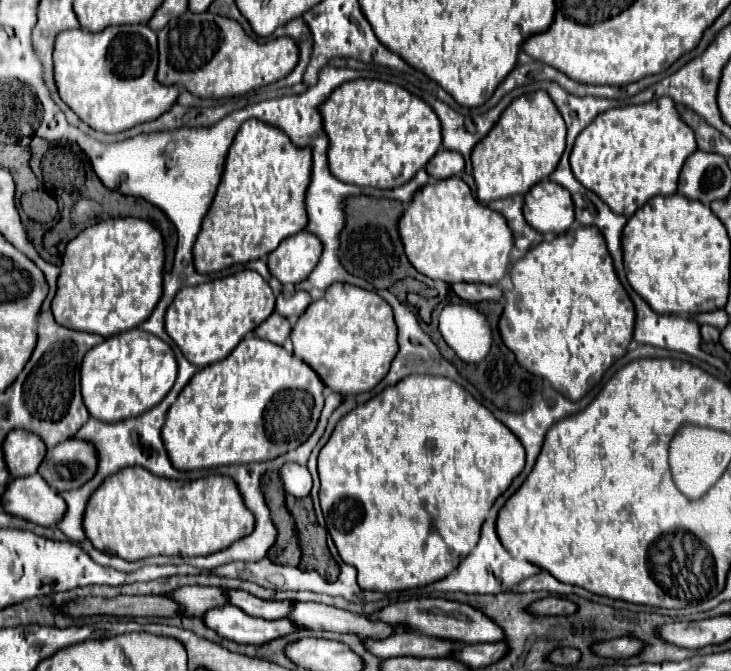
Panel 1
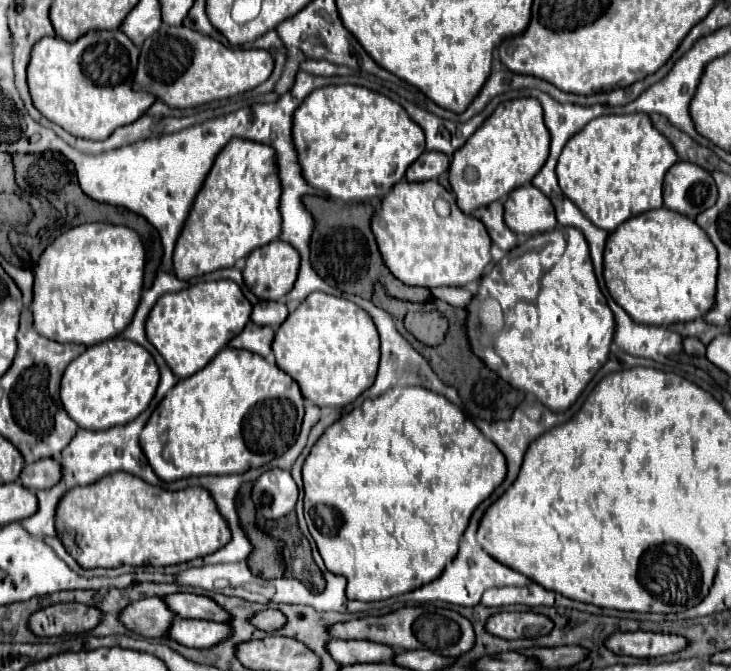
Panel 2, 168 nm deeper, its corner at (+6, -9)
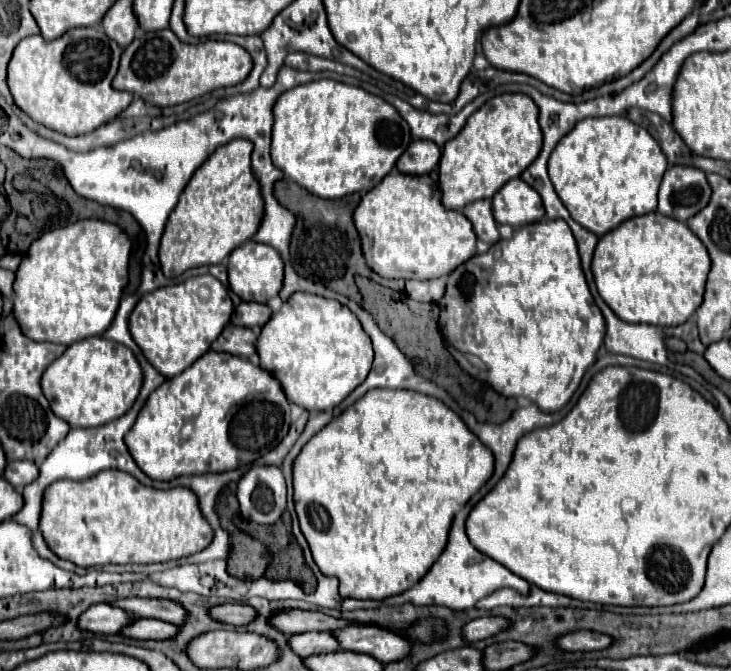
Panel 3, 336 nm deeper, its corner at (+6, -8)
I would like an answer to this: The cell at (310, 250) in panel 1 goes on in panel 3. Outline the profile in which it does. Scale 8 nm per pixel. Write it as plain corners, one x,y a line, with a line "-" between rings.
248,240
246,244
238,246
228,258
228,282
230,288
244,300
244,302
260,302
260,304
272,304
273,312
277,312
283,306
279,292
284,282
284,262
278,250
266,244
258,244

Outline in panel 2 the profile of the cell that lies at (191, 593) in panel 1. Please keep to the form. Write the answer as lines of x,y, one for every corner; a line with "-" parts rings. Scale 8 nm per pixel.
148,597
130,603
120,611
120,621
126,629
142,635
142,637
162,637
166,627
172,623
174,615
166,611
166,605
160,597

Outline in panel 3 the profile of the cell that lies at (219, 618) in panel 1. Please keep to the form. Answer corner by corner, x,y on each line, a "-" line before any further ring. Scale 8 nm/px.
138,618
128,628
122,630
124,636
136,640
170,640
176,638
178,632
180,630
176,624
166,624
162,620
152,620
152,618

